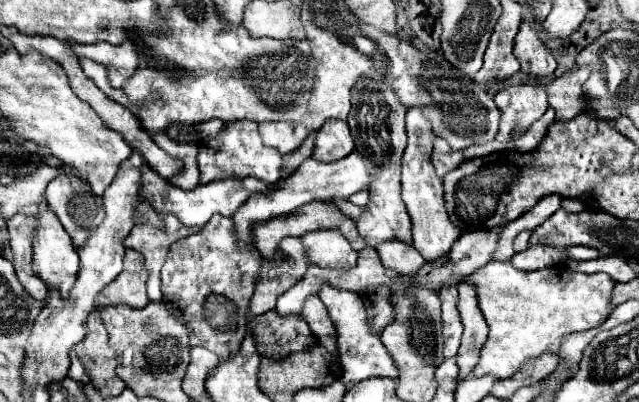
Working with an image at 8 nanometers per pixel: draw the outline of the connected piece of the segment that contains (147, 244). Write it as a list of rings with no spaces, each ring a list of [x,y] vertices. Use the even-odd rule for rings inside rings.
[[[161,214],[161,226],[153,226],[149,222],[137,224],[129,236],[125,238],[125,248],[133,248],[137,252],[141,252],[145,256],[145,264],[149,268],[149,276],[153,280],[149,280],[147,284],[147,294],[149,300],[161,300],[161,286],[159,286],[159,272],[161,266],[165,262],[167,250],[173,242],[187,238],[191,234],[201,232],[201,228],[189,228],[181,222],[177,222],[177,218],[173,214]]]

